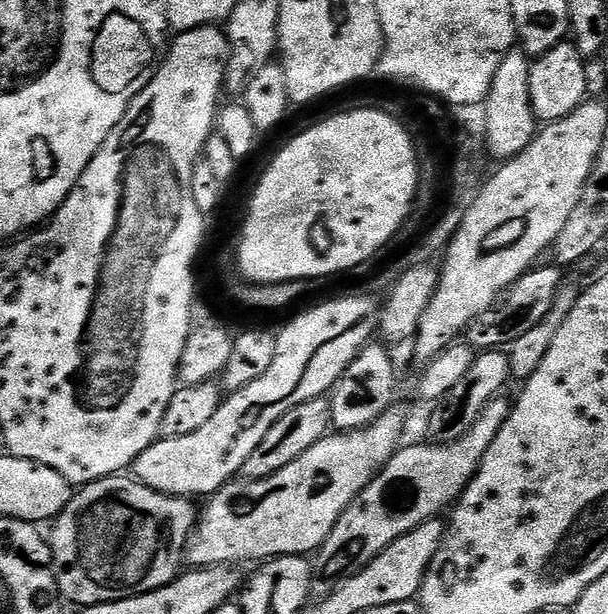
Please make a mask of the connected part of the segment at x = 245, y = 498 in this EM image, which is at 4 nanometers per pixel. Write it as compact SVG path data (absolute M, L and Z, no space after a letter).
M395 412L382 413L366 429L335 431L322 437L293 463L265 479L228 481L206 502L207 510L198 518L186 560L195 567L235 567L238 561L263 563L272 557L314 554L353 499L400 449L403 417Z

